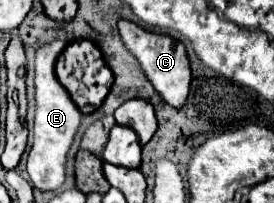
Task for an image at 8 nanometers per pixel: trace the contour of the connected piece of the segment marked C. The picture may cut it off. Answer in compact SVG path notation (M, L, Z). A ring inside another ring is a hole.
M120 21L118 29L120 29L120 37L122 37L126 49L138 59L142 71L146 73L146 77L154 85L154 89L162 95L162 99L168 105L182 109L186 105L186 97L190 91L190 63L188 63L184 45L178 41L172 41L166 35L148 33L130 21Z

